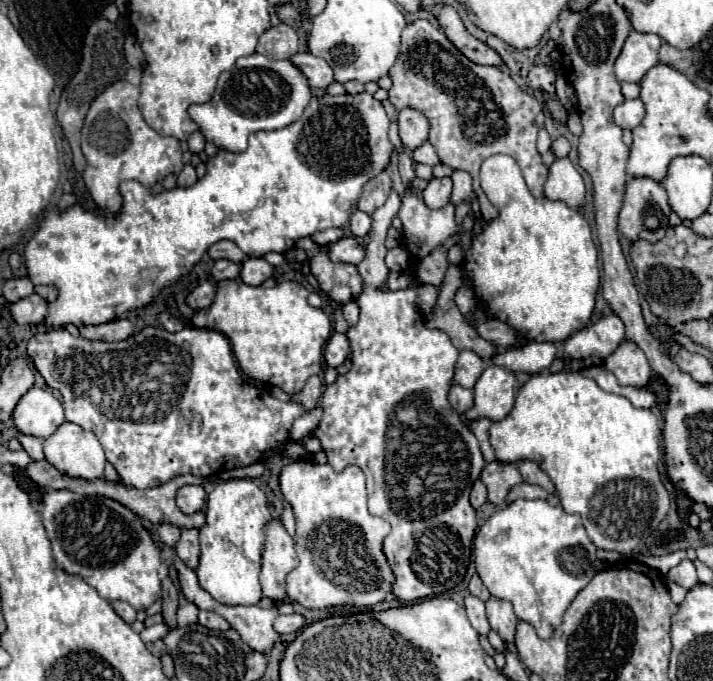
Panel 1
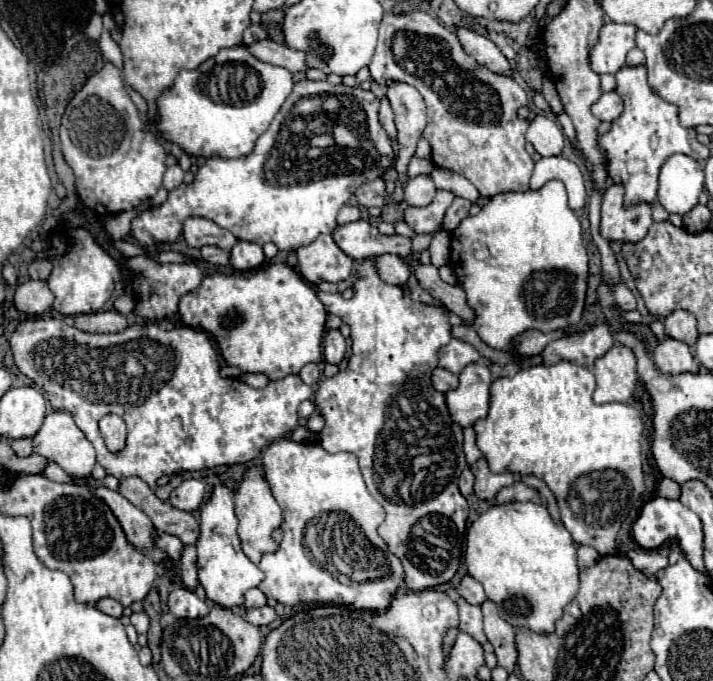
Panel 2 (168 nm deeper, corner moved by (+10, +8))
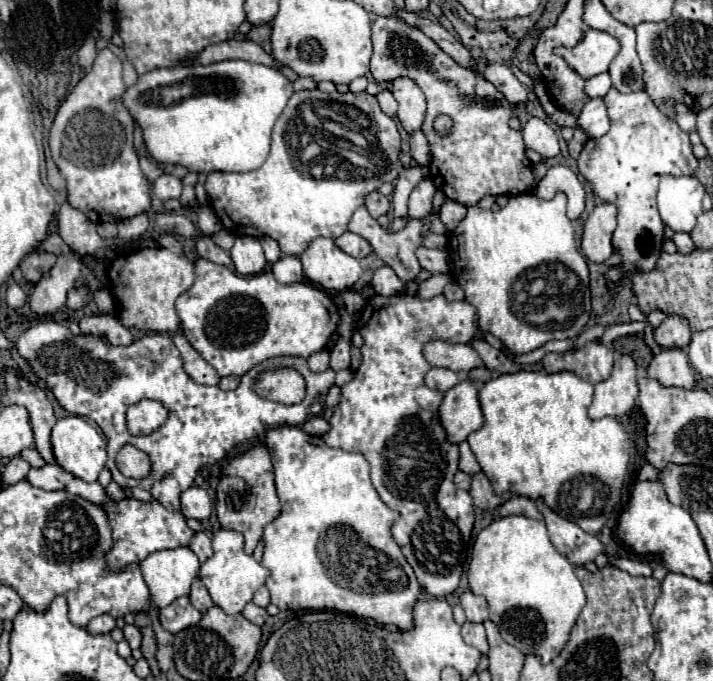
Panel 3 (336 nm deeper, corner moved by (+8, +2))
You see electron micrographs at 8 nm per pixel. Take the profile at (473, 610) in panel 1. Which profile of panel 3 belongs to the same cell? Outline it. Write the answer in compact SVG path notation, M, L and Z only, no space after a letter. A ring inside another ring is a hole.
M464 622L462 624L462 638L466 644L478 648L482 654L488 652L488 640L486 640L486 630L484 624L476 624L476 622Z

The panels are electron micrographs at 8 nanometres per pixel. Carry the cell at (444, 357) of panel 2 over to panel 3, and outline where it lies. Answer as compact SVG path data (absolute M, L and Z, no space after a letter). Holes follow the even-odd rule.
M428 342L424 356L432 366L442 366L452 372L470 372L482 366L480 356L466 344L446 344L446 342Z

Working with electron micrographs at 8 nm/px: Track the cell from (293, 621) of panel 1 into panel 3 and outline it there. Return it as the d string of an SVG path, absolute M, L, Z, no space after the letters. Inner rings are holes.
M248 602L246 608L242 610L242 614L244 614L252 624L256 624L256 626L262 626L262 624L268 620L268 612L266 612L266 608L256 606L254 602Z

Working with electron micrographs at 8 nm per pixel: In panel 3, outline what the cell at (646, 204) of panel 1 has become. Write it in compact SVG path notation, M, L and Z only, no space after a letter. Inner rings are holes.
M598 202L588 216L582 232L582 252L592 262L606 262L614 254L612 234L616 228L618 208L610 202Z

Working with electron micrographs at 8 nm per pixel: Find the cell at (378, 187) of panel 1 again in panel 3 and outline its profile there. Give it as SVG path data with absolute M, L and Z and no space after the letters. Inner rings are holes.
M372 192L372 194L368 194L368 198L366 198L366 208L368 208L368 212L370 212L374 218L378 218L378 216L382 216L382 214L388 214L388 210L390 210L390 200L388 200L386 196L382 196L380 192Z

